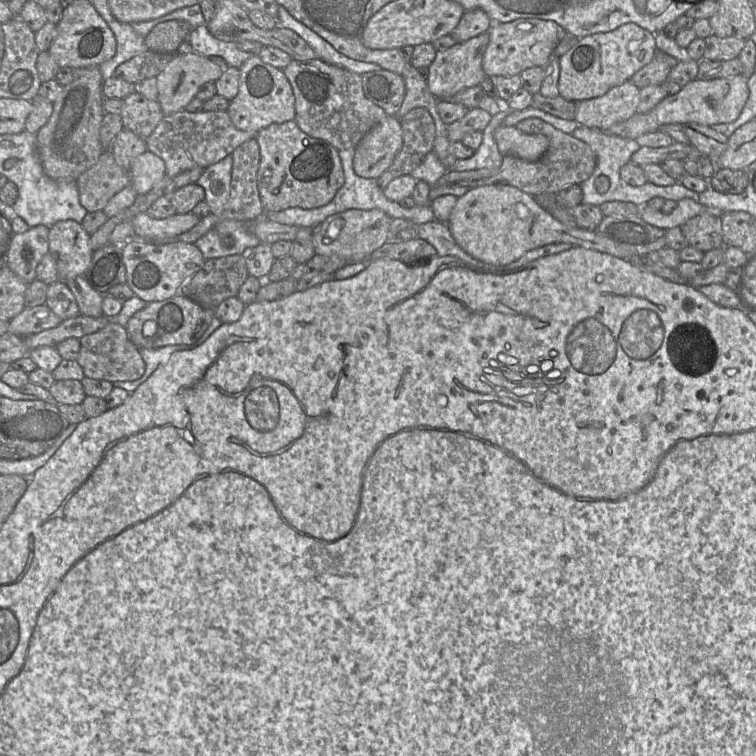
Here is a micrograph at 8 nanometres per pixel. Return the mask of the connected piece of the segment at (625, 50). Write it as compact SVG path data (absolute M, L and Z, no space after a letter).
M635 23L623 24L610 32L585 36L560 57L559 94L573 102L600 97L610 89L630 80L637 71L652 61L656 53L655 35Z

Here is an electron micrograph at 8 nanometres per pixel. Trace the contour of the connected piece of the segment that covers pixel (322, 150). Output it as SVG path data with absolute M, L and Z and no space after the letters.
M294 120L284 123L272 123L255 135L260 147L260 164L257 172L259 196L265 212L282 211L300 207L312 209L329 203L344 185L344 171L339 150L328 142L304 133Z

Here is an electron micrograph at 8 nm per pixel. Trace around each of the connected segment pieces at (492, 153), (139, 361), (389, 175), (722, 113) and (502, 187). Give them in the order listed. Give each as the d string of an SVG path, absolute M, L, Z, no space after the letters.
M502 103L502 109L492 117L490 123L484 129L480 147L475 150L472 157L458 159L455 163L454 170L498 169L503 163L504 156L498 150L494 139L494 132L499 126L503 125L505 118L514 111L506 103Z
M109 323L101 330L80 339L81 349L77 362L88 378L118 381L133 381L145 372L145 362L139 349L129 339L128 333L120 324Z
M413 108L400 119L400 123L403 146L391 166L377 179L383 190L393 179L410 174L433 150L435 122L427 109Z
M744 75L717 78L713 80L695 79L673 95L667 95L652 110L635 113L629 119L604 130L605 133L636 140L639 136L658 131L667 124L697 123L705 126L734 122L741 114L749 96L748 78Z
M496 183L470 189L464 195L458 197L450 218L446 223L455 241L464 251L477 260L492 266L508 265L533 249L553 243L571 243L574 246L607 253L624 260L645 257L635 255L632 251L618 246L596 230L587 230L579 227L572 228L562 224L549 211L544 209L533 196L507 183Z

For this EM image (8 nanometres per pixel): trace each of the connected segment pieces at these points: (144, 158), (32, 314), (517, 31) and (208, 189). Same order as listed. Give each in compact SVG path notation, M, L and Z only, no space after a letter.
M146 151L136 157L129 169L130 184L138 195L148 193L165 176L165 163L157 155Z
M46 304L25 308L9 322L8 332L27 337L44 330L56 327L61 323L59 318Z
M517 19L507 23L493 23L482 59L483 70L489 77L520 75L527 68L549 62L565 34L564 28L551 20Z
M229 154L221 161L205 168L196 182L204 188L204 200L214 215L220 215L229 200L232 164L233 157Z

